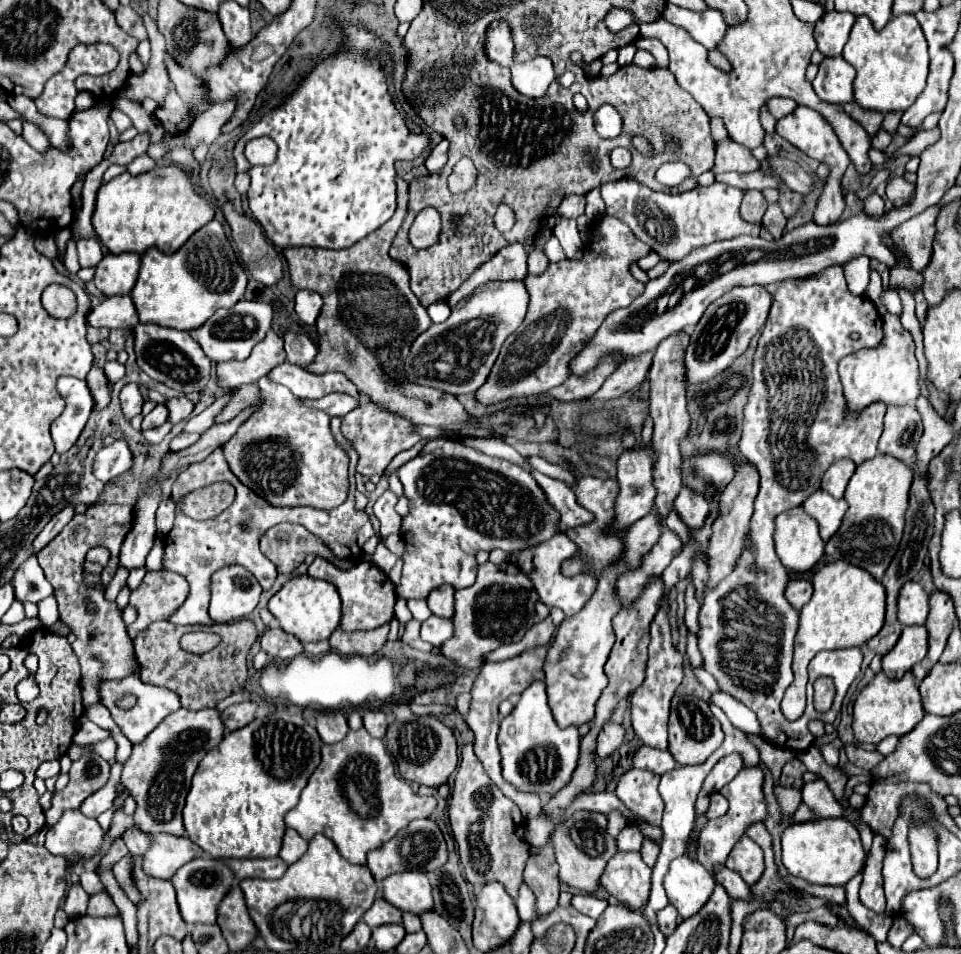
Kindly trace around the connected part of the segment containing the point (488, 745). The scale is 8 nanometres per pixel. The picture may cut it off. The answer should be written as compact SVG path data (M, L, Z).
M537 646L537 648L531 648L531 650L525 650L521 652L519 656L511 658L511 660L505 660L505 662L491 662L491 664L485 664L483 670L479 672L475 684L473 684L473 690L471 690L471 708L469 708L469 714L467 714L467 724L469 728L475 732L475 754L477 758L481 760L487 776L495 782L495 786L507 796L511 798L521 814L525 818L533 818L541 812L541 798L537 794L527 794L527 792L517 792L513 788L513 784L509 784L503 776L501 776L501 756L499 756L499 746L497 746L497 732L499 732L499 704L503 700L507 700L511 694L521 694L525 688L529 688L529 684L533 684L535 680L543 680L543 662L545 662L545 656L547 656L547 646Z

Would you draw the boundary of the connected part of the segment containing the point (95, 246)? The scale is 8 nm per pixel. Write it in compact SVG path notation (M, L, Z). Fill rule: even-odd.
M97 236L77 240L77 252L79 252L79 264L81 264L83 268L87 268L87 266L97 266L99 260L103 258L101 242L99 242Z

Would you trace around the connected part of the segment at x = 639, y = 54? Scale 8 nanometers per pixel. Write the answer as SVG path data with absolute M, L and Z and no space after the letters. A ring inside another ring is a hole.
M637 48L635 56L633 56L633 64L635 66L641 66L641 68L653 68L655 66L655 58L651 54L647 54L645 50Z

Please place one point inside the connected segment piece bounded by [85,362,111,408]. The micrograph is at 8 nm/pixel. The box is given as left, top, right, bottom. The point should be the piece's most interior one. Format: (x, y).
(97, 381)

